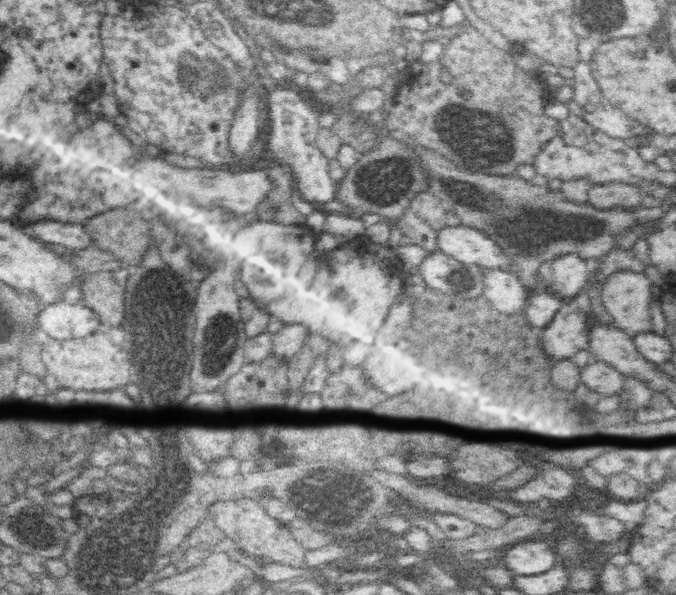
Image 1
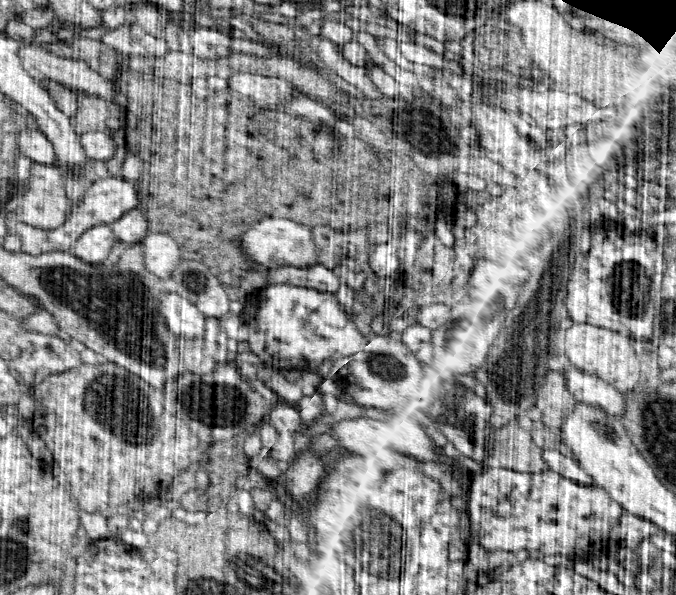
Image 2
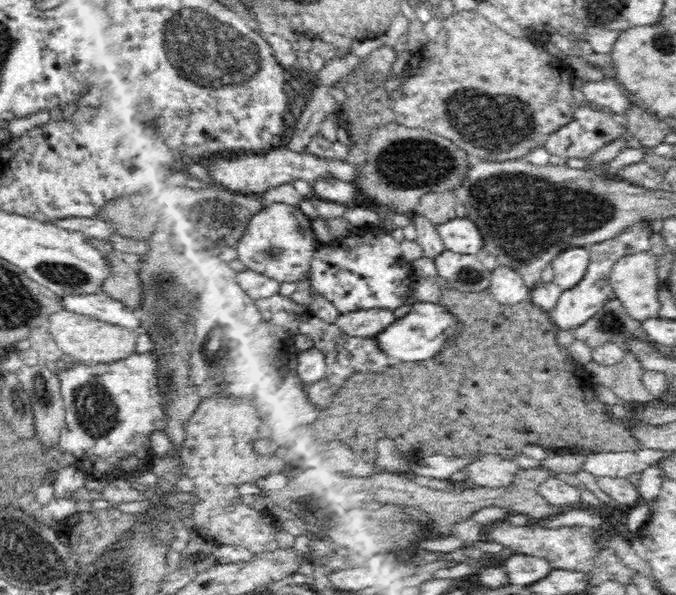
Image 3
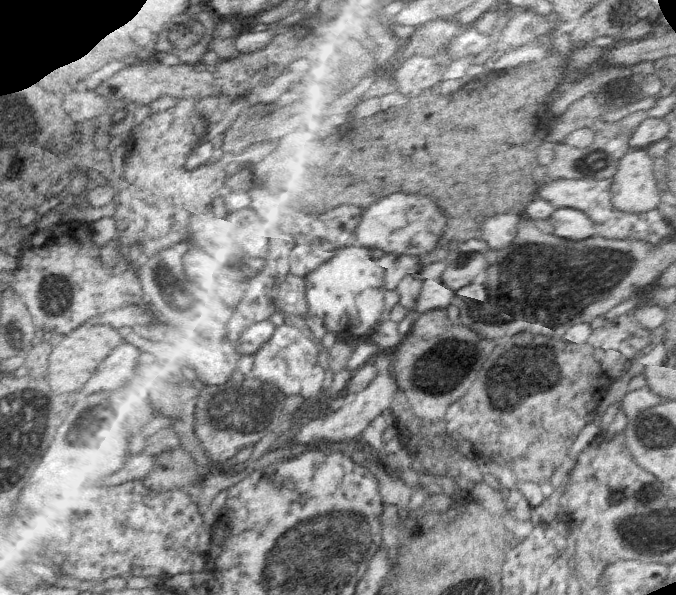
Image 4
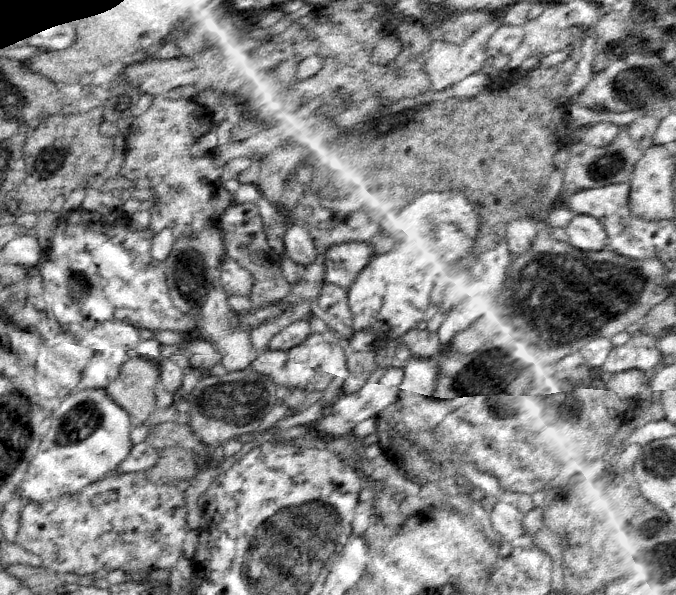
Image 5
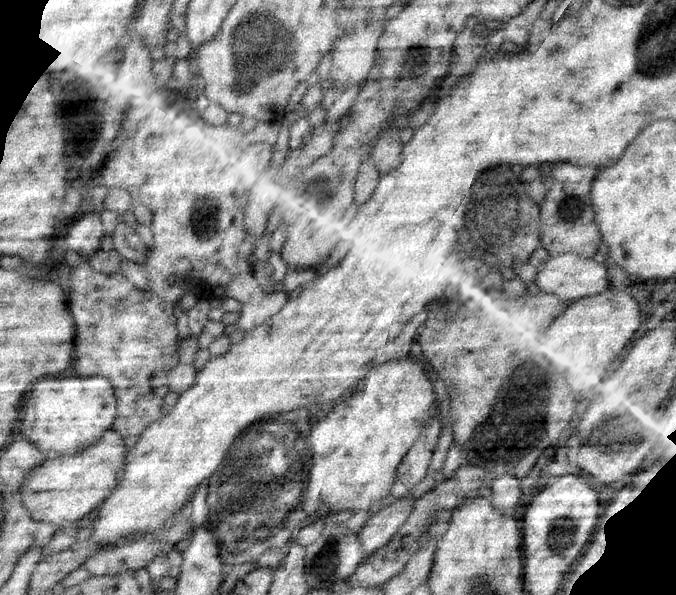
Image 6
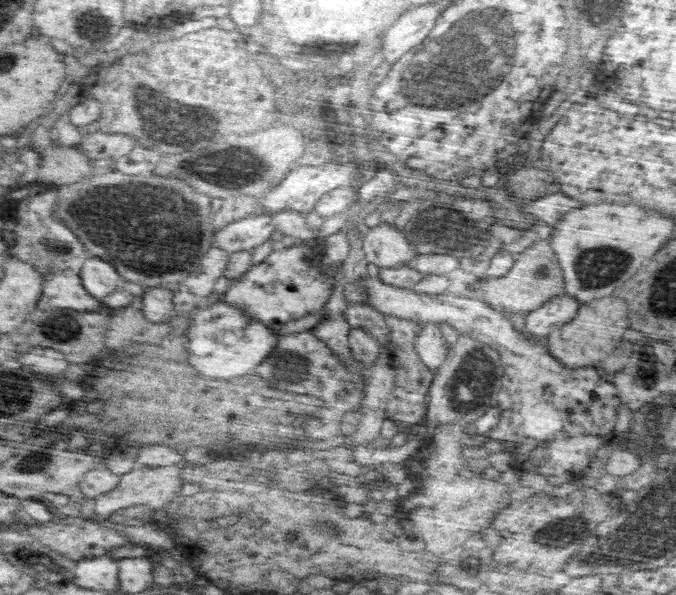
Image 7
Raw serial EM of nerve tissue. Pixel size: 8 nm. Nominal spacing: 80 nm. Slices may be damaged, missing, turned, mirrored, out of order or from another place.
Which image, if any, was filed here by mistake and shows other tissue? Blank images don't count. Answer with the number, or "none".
6

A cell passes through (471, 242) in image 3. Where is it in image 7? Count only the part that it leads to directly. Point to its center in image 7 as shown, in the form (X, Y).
(245, 235)

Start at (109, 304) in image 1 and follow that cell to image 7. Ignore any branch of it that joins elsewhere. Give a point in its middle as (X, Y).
(534, 278)

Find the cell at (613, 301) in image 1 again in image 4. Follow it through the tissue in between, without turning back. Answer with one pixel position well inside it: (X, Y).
(636, 188)

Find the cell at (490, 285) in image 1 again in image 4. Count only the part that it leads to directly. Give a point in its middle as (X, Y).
(498, 231)

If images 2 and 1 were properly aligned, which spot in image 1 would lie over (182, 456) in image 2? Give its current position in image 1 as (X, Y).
(402, 114)

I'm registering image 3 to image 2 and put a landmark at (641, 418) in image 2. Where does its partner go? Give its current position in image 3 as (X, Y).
(26, 297)

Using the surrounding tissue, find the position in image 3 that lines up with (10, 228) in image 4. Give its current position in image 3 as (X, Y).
(81, 501)

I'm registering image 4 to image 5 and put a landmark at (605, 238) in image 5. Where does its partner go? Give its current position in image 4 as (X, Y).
(591, 227)

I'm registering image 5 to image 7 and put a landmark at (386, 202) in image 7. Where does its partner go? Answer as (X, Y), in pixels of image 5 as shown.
(306, 398)

